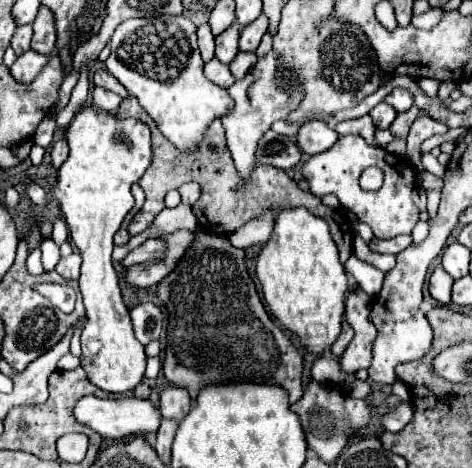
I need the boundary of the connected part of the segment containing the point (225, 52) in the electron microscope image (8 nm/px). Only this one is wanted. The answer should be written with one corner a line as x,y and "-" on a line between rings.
234,22
228,30
216,36
216,58
224,64
230,64
234,56
238,54
238,36
240,36
240,26

